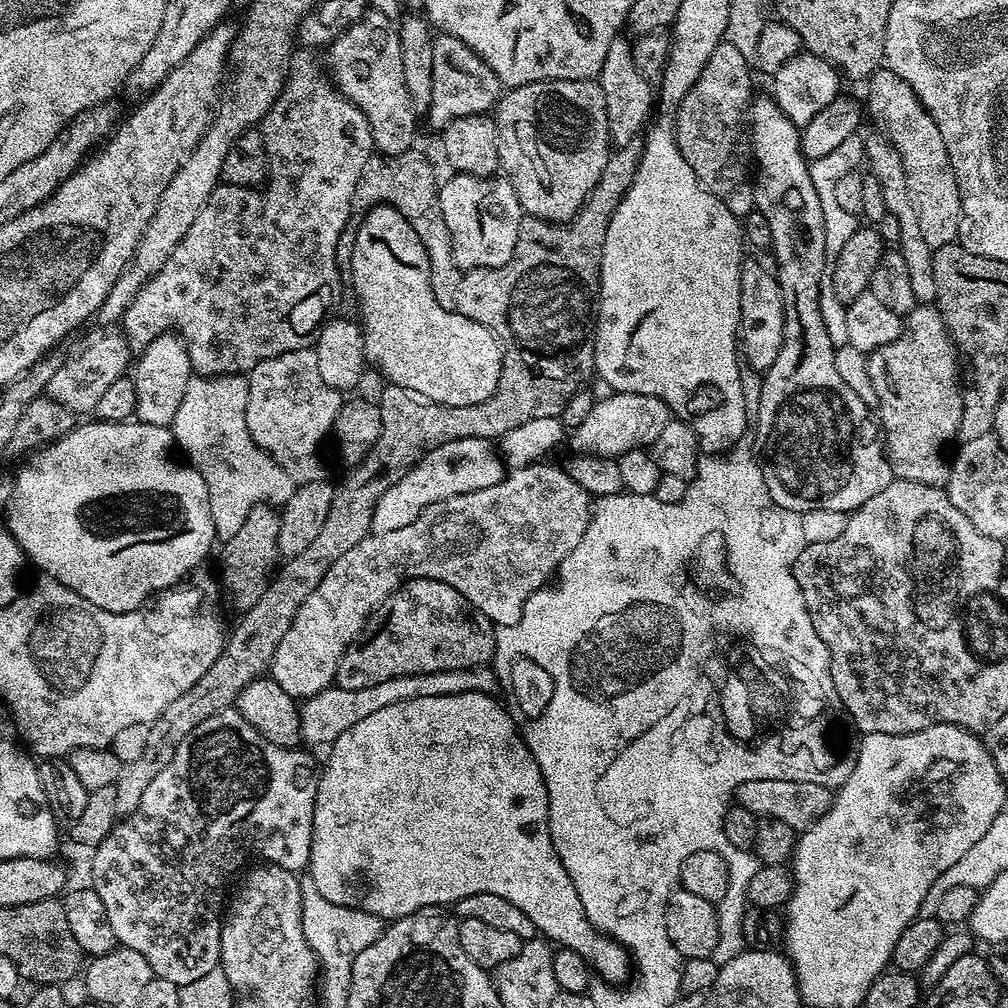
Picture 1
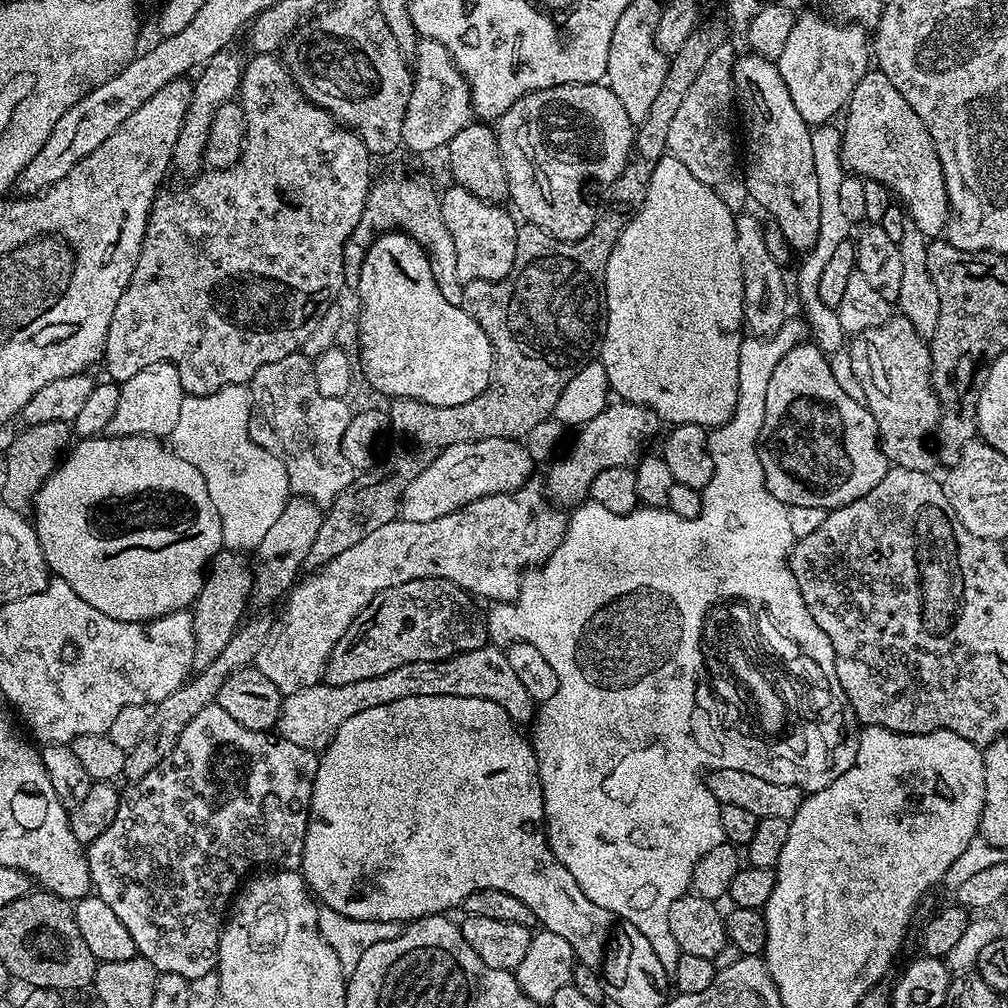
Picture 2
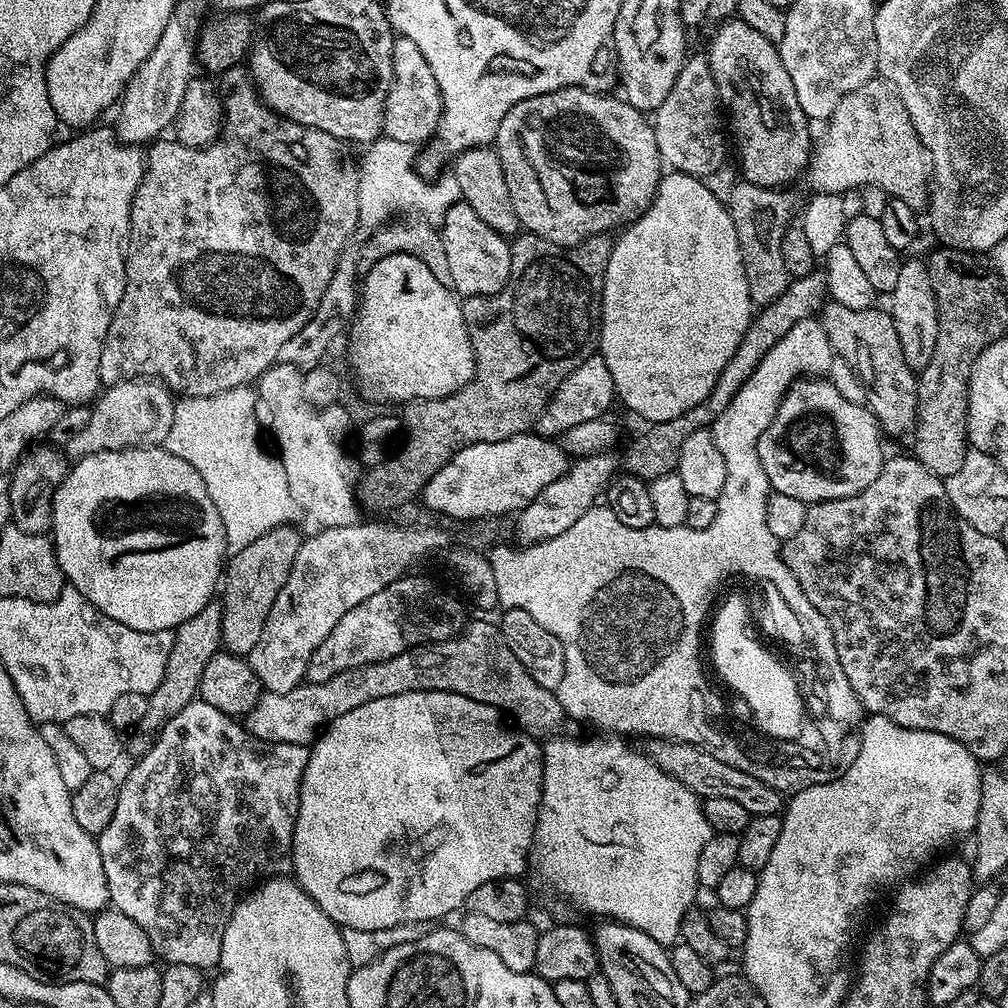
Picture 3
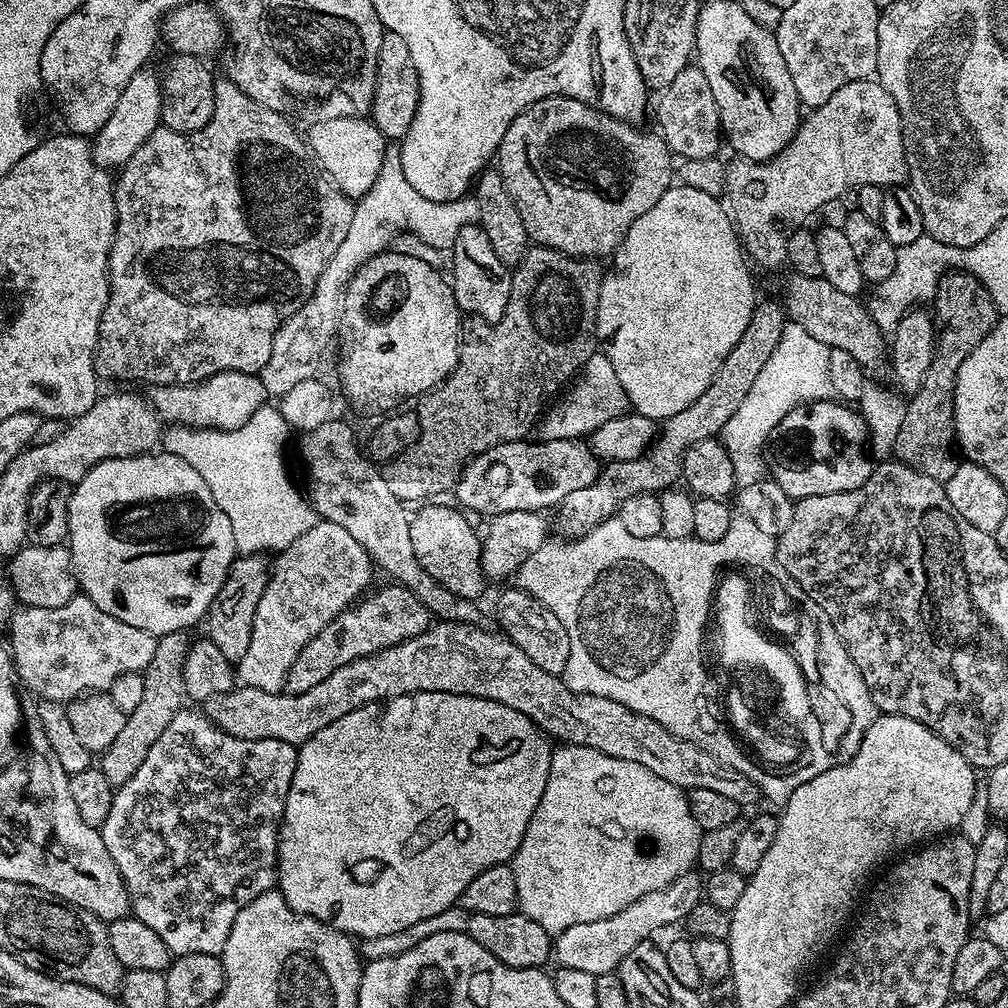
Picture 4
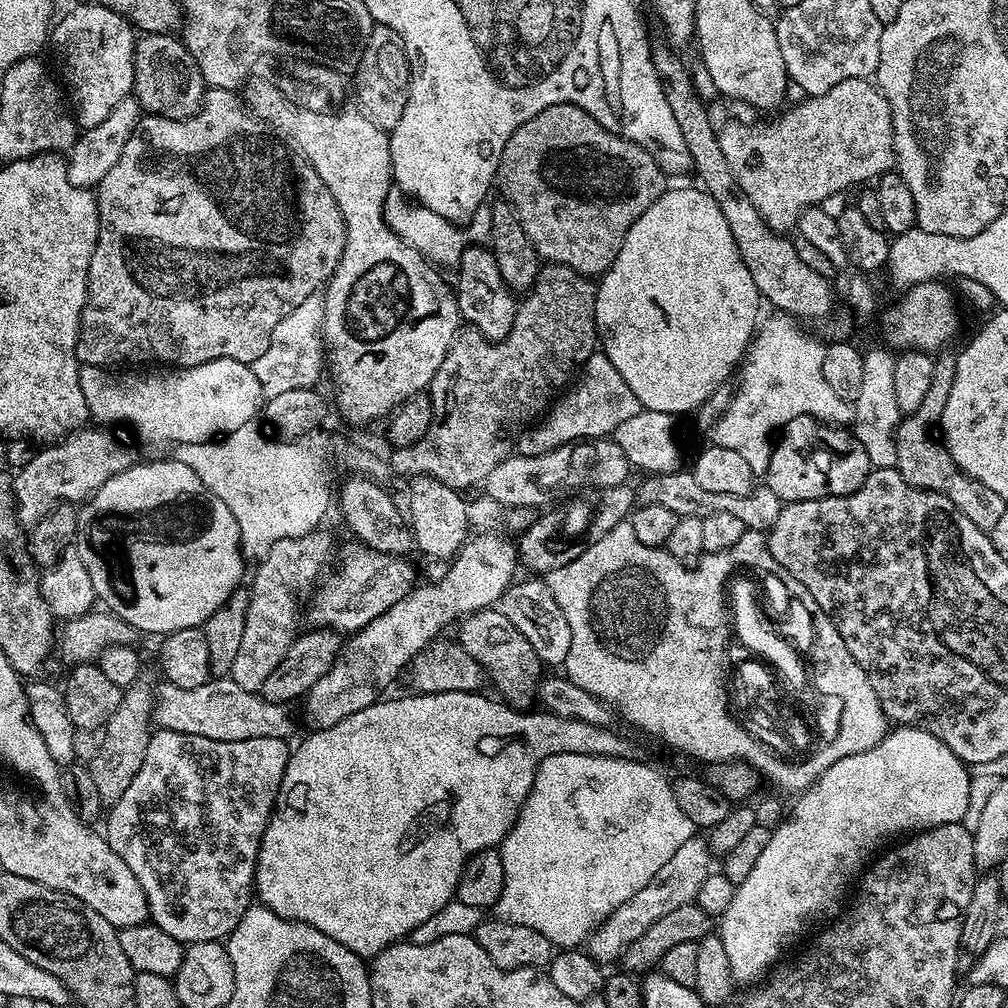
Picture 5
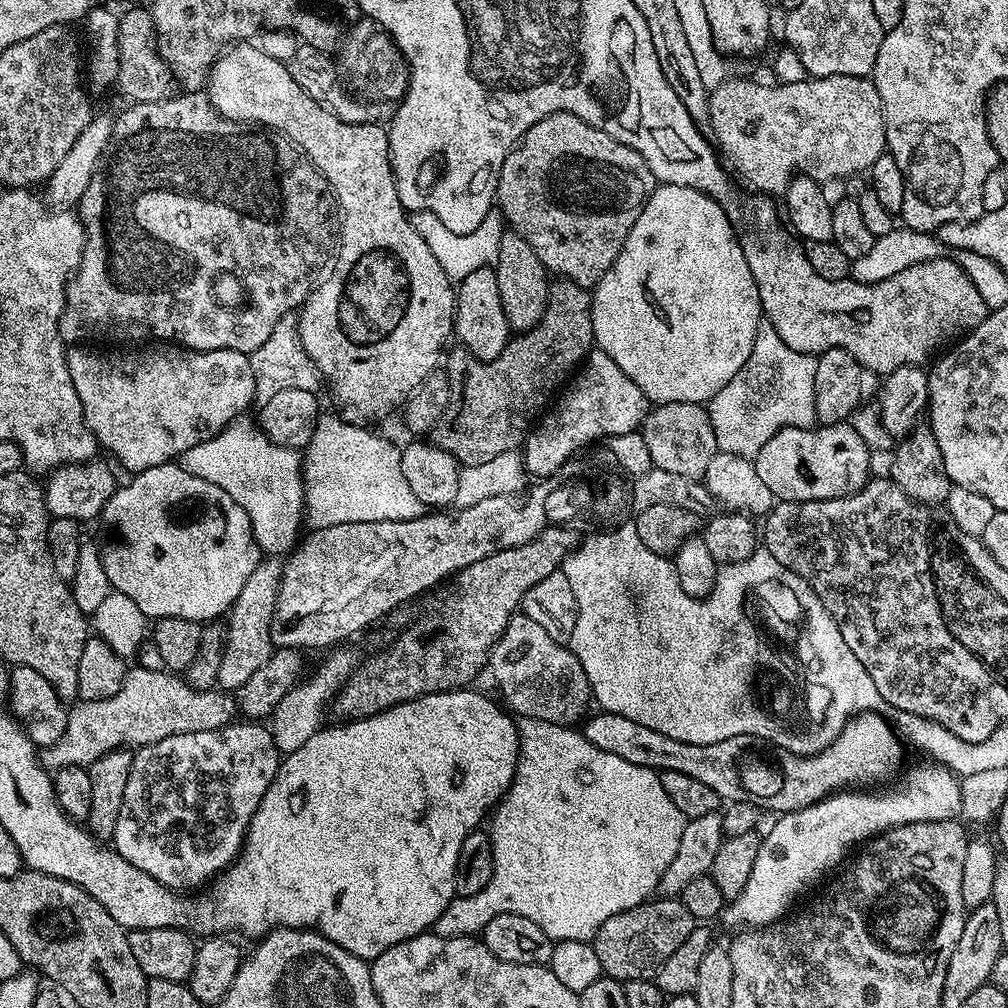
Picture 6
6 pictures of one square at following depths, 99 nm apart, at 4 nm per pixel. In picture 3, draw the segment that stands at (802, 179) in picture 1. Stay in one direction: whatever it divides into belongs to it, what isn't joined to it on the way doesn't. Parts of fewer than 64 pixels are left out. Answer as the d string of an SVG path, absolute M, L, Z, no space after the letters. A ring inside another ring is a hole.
M729 18L717 28L720 29L713 34L706 55L718 86L720 103L726 109L726 116L730 121L731 131L732 128L736 131L734 148L735 151L736 148L740 151L740 164L744 167L743 179L763 188L787 189L787 184L792 184L799 176L801 179L805 175L808 161L812 159L814 136L812 140L812 132L808 129L810 119L798 102L794 84L780 57L779 47L739 18ZM801 378L788 387L770 426L766 426L762 438L758 438L758 458L762 462L762 470L766 470L766 478L772 492L790 494L790 498L798 498L806 505L817 504L823 500L841 500L847 496L858 494L862 490L866 490L866 486L870 486L870 482L874 482L874 478L878 478L886 459L886 453L884 453L883 446L880 445L880 440L882 441L880 423L872 417L872 413L865 405L846 402L846 398L842 398L842 394L838 394L838 390L834 390L832 381L827 378Z

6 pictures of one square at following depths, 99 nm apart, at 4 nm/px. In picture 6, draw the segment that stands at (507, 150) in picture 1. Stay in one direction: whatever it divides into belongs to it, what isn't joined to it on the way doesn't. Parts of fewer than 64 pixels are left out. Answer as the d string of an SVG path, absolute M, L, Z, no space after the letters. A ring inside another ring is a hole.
M552 112L546 118L542 118L542 122L534 122L534 126L530 126L530 130L526 130L526 134L512 147L510 154L506 154L506 162L502 162L502 170L498 174L495 203L498 205L500 215L505 219L507 227L511 231L522 234L522 238L526 238L526 242L530 242L534 254L538 254L538 258L542 258L544 267L553 277L563 278L592 290L618 258L634 222L638 222L638 214L642 214L644 204L648 201L648 195L657 186L658 181L655 174L650 170L650 166L646 166L646 162L642 158L642 154L638 154L638 150L610 138L610 134L602 134L602 130L590 126L590 122L582 122L582 118L578 118L574 114Z

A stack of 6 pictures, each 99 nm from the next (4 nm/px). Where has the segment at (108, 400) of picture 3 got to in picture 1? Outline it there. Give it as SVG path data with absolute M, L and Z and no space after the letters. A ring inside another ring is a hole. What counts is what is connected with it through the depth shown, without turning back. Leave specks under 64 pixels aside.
M165 334L154 338L150 346L139 353L134 364L136 382L136 415L135 419L142 424L167 428L174 422L174 414L178 414L178 406L186 394L186 386L194 375L192 363L188 357L188 345L176 334Z

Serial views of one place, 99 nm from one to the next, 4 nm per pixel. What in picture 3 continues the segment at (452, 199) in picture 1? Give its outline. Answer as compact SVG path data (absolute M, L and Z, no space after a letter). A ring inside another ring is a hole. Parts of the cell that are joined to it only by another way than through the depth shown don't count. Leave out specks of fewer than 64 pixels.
M466 202L450 206L439 231L450 264L450 287L457 297L493 296L504 289L512 265L512 245L506 237L486 226L486 222L482 222Z

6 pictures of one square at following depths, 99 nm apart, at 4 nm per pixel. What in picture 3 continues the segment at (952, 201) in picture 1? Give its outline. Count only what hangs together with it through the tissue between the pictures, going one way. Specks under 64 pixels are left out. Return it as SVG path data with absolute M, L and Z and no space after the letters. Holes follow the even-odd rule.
M875 78L859 86L850 94L846 94L838 103L831 117L826 121L828 129L824 137L819 137L813 147L812 159L808 161L806 181L813 193L835 192L837 194L851 188L862 189L867 184L882 186L893 200L906 202L917 214L923 213L928 206L928 186L930 183L930 161L928 151L918 138L918 130L914 130L914 122L910 122L910 114L906 114L906 106L902 106L902 98L883 78Z

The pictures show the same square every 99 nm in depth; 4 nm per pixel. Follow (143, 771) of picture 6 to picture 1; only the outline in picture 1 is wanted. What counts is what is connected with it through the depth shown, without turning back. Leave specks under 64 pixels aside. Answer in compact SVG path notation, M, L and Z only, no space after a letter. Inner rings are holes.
M235 707L227 708L225 712L214 714L202 722L185 738L182 746L170 758L170 766L150 782L146 794L142 794L142 802L138 802L138 810L134 814L123 817L113 828L112 833L99 844L91 853L92 880L91 888L102 898L102 906L106 906L106 918L110 918L110 926L114 930L117 941L130 950L138 950L146 962L150 962L153 977L174 982L176 985L198 982L198 978L217 971L220 962L220 930L222 927L222 913L225 911L224 891L232 880L232 875L243 866L247 860L256 859L256 862L277 864L286 870L297 874L303 873L308 867L310 846L312 845L312 827L314 826L314 802L318 794L320 772L316 760L308 752L300 752L299 747L283 748L274 746L274 742L266 742L246 718L237 712Z

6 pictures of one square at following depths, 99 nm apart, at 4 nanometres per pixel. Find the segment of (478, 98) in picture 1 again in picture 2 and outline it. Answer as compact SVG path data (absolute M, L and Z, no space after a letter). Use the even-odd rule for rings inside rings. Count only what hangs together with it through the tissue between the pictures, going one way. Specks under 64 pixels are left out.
M422 38L416 47L410 100L402 122L402 144L412 152L436 152L443 149L473 119L472 94L460 67L450 58L442 42Z

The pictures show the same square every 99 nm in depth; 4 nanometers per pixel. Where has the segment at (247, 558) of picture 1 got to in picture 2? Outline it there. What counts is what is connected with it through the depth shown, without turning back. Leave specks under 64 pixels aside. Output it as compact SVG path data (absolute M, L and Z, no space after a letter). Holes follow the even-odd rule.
M236 550L217 552L206 569L202 590L196 595L191 613L196 639L194 665L197 669L206 667L214 662L214 658L218 658L218 654L222 654L226 642L230 642L230 638L245 619L244 607L250 604L252 595L252 569L249 561L244 561L240 556L243 555Z

